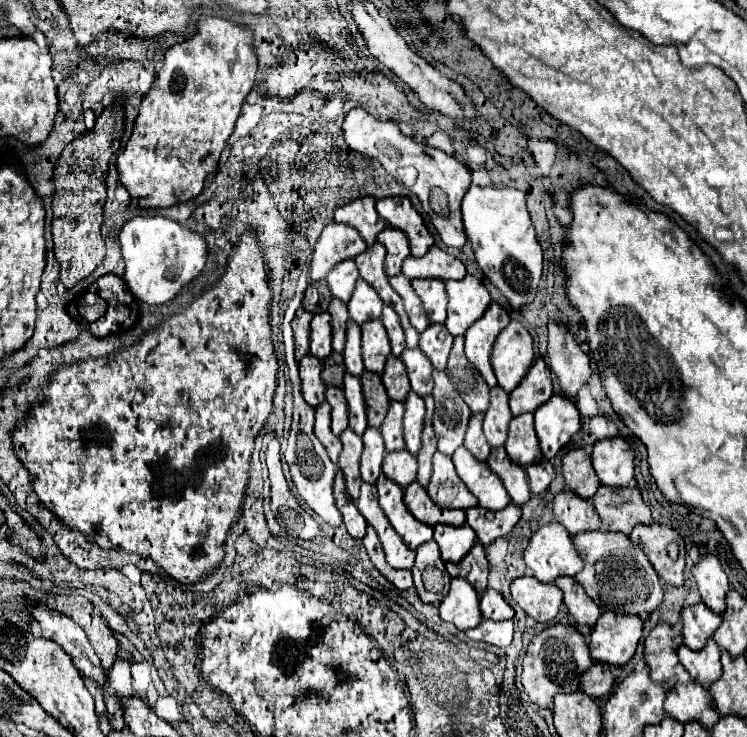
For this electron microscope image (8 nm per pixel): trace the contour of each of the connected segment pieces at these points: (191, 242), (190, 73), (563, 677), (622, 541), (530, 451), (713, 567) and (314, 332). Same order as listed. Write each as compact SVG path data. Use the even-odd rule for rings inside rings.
M133 216L119 232L121 254L125 260L123 280L133 296L145 304L165 304L187 282L191 282L205 266L207 244L203 236L181 228L177 222L163 216Z
M201 16L197 32L165 52L163 68L157 72L151 90L143 96L133 134L117 158L119 182L129 190L131 198L139 200L141 208L169 208L195 200L201 194L207 176L217 168L219 156L233 134L241 104L253 88L257 68L253 30L221 18Z
M555 624L545 628L541 634L537 634L529 644L527 654L523 658L521 682L525 692L537 706L551 708L555 694L579 690L579 678L591 664L593 664L593 658L589 654L585 636L575 626Z
M601 530L581 532L573 536L573 544L583 560L583 570L577 572L575 580L585 588L585 592L601 610L611 610L617 614L637 614L645 620L661 604L663 590L657 572L649 564L645 552L625 534Z
M521 414L511 420L505 450L509 458L521 466L529 466L533 462L537 464L543 460L539 440L533 430L533 414Z
M707 554L691 568L691 574L697 582L701 600L713 608L713 612L721 614L725 610L725 594L729 590L729 580L721 562L713 554Z
M319 312L311 322L311 354L327 358L331 350L331 316L329 312Z

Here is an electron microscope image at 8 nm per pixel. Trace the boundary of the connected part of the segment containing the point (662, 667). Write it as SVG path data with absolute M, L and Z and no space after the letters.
M657 624L645 638L645 664L651 670L653 682L665 682L673 678L673 668L679 662L677 648L681 642L681 634L675 634L667 624Z

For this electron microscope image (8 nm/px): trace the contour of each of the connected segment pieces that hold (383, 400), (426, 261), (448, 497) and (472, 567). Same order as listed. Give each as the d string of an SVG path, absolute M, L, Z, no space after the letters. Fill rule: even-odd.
M365 370L361 374L361 384L363 384L365 404L367 404L367 422L369 422L369 426L379 428L383 418L387 416L387 408L389 408L389 396L385 392L381 376Z
M431 246L429 252L421 258L409 256L403 262L403 274L409 280L415 280L415 278L439 278L439 280L453 278L453 280L461 280L461 278L465 278L467 270L465 270L461 260L449 256L447 252L443 252L437 246Z
M435 452L433 456L433 476L427 486L429 496L435 504L441 508L473 508L477 506L477 500L473 494L467 492L465 484L455 472L455 466L447 454Z
M475 544L469 554L461 562L449 562L447 572L451 578L463 578L467 580L479 594L487 588L487 574L489 574L489 564L485 558L483 544Z

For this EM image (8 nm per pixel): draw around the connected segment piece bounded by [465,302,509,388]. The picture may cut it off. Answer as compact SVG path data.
M493 302L487 308L485 316L481 316L481 320L477 320L477 324L473 324L473 328L469 328L469 332L465 334L465 354L467 354L469 362L479 370L479 374L485 378L489 388L497 386L493 368L491 368L491 362L489 362L491 348L493 348L497 334L507 324L509 324L507 310Z

